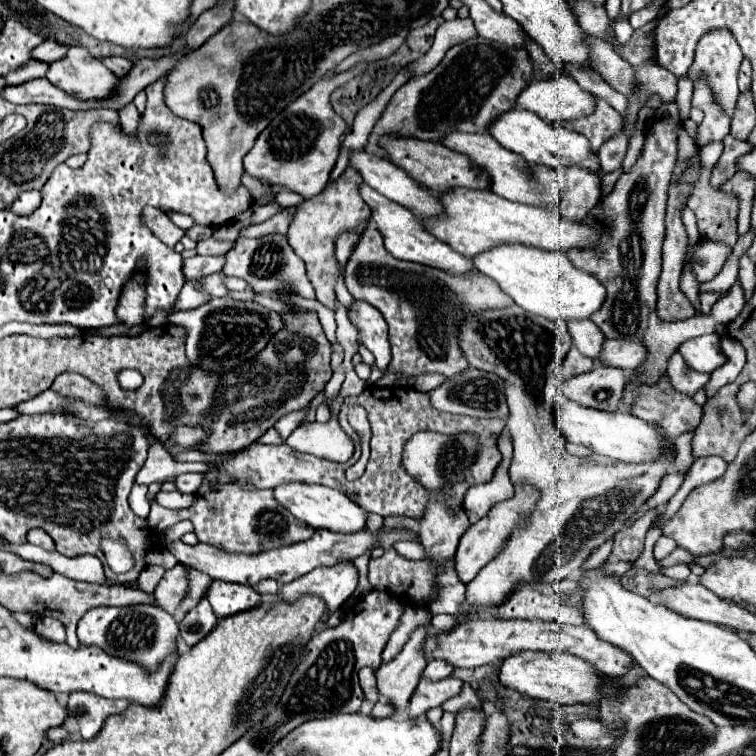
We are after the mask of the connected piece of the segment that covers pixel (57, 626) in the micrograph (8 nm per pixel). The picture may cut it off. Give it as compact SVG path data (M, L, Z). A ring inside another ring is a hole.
M44 617L36 622L36 634L48 642L64 642L66 634L63 634L63 624L52 617Z

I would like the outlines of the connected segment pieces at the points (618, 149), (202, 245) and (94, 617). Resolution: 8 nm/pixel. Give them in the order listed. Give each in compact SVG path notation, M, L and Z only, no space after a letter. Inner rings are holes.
M624 130L620 136L616 136L616 140L608 140L608 144L602 144L602 146L600 146L600 152L598 152L600 170L602 170L604 174L618 170L618 168L622 166L626 148L628 148L626 130Z
M208 238L208 240L198 242L196 252L198 252L198 254L226 254L228 248L230 248L228 244L224 244L224 242L216 242L216 240Z
M134 604L122 608L94 608L78 622L78 640L82 646L98 646L108 656L118 656L138 664L144 672L152 674L164 658L176 652L178 624L174 618L156 604Z

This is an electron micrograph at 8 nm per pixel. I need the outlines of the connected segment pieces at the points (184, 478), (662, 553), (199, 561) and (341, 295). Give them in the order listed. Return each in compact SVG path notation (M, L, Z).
M182 474L182 476L176 476L174 486L176 486L176 490L180 490L184 494L192 494L192 492L196 492L196 488L202 482L204 482L202 474Z
M662 536L662 538L656 542L656 546L654 546L654 558L656 558L656 560L666 558L674 548L676 548L676 542L674 542L672 538Z
M384 526L378 530L378 534L372 534L368 528L362 528L360 532L352 532L352 534L336 534L330 530L316 530L312 540L304 540L300 544L276 548L276 550L264 552L260 556L226 554L226 552L220 552L218 548L212 548L212 546L202 544L202 542L198 542L196 546L188 546L182 540L172 542L170 552L176 556L178 562L190 564L192 568L196 568L200 572L206 572L210 578L238 582L238 584L246 584L246 586L256 586L262 578L274 578L274 580L286 584L286 582L292 582L296 578L308 574L316 566L328 566L328 564L334 564L336 560L362 556L366 550L370 550L374 546L388 550L388 548L392 548L392 544L396 544L400 540L418 542L418 536L416 536L416 532L412 532L408 528L384 528Z
M340 278L340 284L336 286L336 296L338 296L338 302L346 308L346 310L350 310L352 308L352 302L354 302L354 298L352 298L352 294L348 294L348 290L344 288L344 284L342 284L342 278Z

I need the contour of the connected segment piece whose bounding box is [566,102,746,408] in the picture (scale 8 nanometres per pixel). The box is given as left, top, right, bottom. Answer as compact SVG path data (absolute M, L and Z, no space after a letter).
M676 102L662 104L656 110L656 132L648 136L644 152L634 164L632 172L624 172L614 190L608 196L602 196L592 212L588 212L584 224L598 228L598 242L590 248L572 248L566 254L576 268L592 274L606 288L606 300L600 310L590 316L590 320L606 338L628 338L632 342L642 342L648 350L644 362L628 378L624 392L624 404L628 408L634 406L642 386L654 386L664 378L668 360L676 352L676 344L680 344L680 340L712 334L716 326L734 320L746 300L744 288L740 280L736 280L728 294L712 306L710 314L696 314L688 320L666 322L656 312L656 286L662 272L662 244L666 238L664 216L670 186L668 180L676 164L676 134L672 128L668 128L668 120L682 122Z

